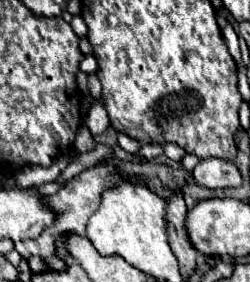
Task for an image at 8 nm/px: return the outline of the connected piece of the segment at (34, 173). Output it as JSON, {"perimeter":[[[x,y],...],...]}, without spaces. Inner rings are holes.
{"perimeter":[[[58,155],[48,169],[46,169],[46,167],[28,165],[28,167],[24,167],[24,169],[20,169],[20,171],[16,173],[16,179],[18,179],[18,183],[20,183],[22,187],[30,187],[30,185],[40,187],[40,185],[44,185],[44,183],[56,181],[56,177],[68,167],[68,163],[70,163],[70,157]]]}

